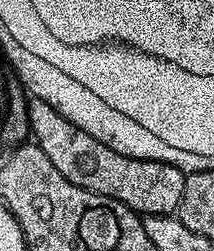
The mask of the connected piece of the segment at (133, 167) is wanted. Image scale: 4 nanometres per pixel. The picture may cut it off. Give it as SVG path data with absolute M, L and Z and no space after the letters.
M30 98L27 117L32 142L43 149L43 153L47 153L51 165L55 165L55 169L59 169L59 173L63 173L63 177L67 177L71 185L79 185L79 189L111 197L142 217L173 215L179 201L183 201L186 172L180 167L163 161L123 157L123 153L107 149L103 141L95 141L91 133L83 133L83 129L71 125L67 117L59 117L59 113L55 113L55 109L47 105L47 101Z

